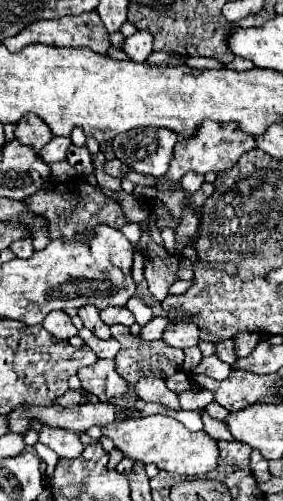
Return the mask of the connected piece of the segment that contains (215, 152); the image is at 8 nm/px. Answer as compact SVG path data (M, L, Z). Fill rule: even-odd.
M207 121L207 123L209 123L207 135L199 135L199 137L191 137L191 139L181 137L177 141L175 151L173 151L173 159L169 163L169 171L165 173L165 177L159 177L159 183L173 185L187 171L195 171L199 175L205 175L209 171L217 173L217 171L223 171L223 169L231 169L243 153L255 149L255 137L239 131L235 125L223 125L223 123L217 123L217 121Z

